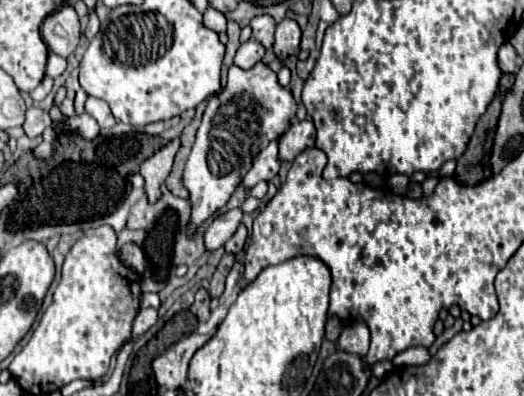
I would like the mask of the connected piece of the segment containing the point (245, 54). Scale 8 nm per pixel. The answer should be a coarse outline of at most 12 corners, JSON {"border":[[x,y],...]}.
{"border":[[250,39],[236,51],[240,69],[254,67],[264,57],[264,47]]}

